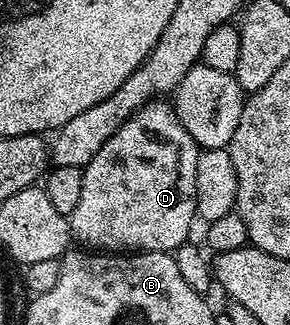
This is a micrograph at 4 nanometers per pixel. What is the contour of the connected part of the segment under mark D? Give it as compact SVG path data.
M155 99L140 107L82 169L84 188L80 190L80 203L76 203L76 211L68 214L73 240L90 251L173 254L175 249L191 240L190 228L196 222L196 159L199 152L198 144L188 131L184 131L184 123L180 123L169 100Z

